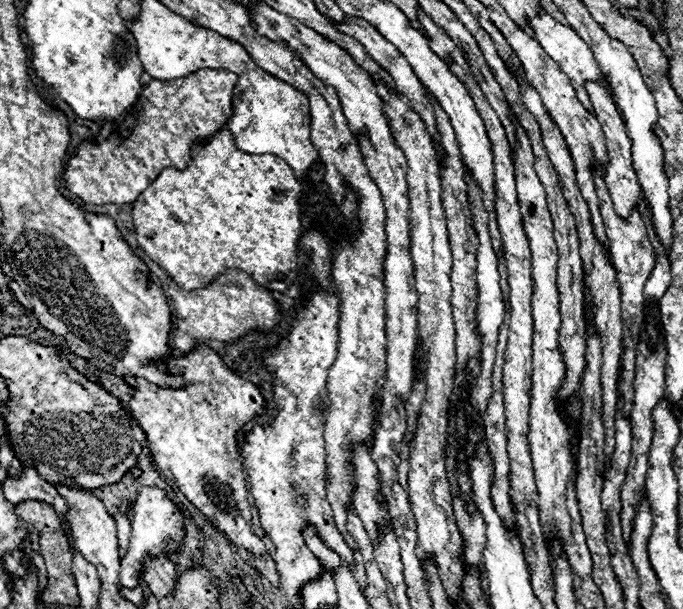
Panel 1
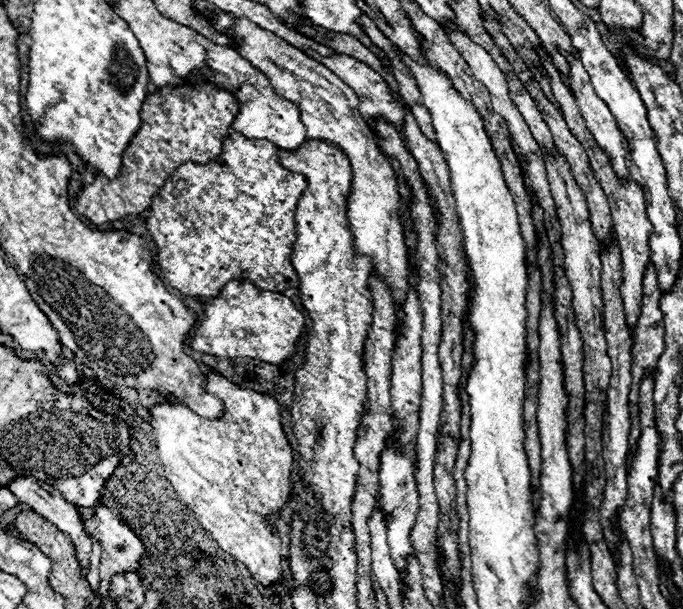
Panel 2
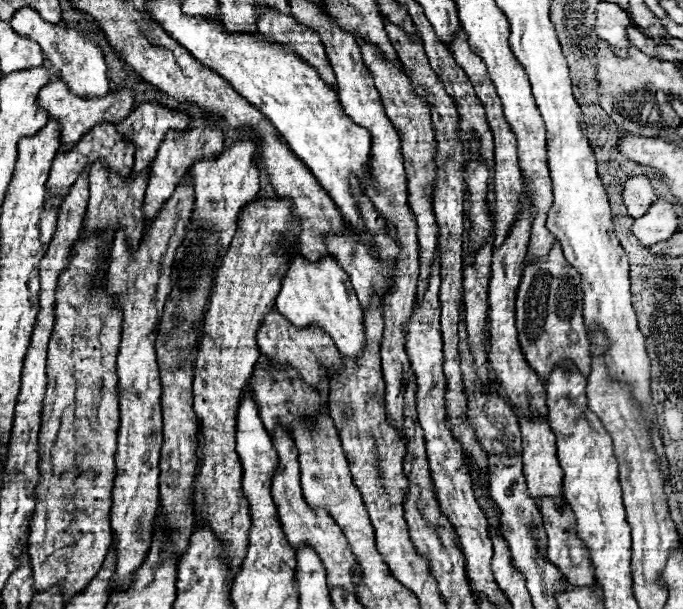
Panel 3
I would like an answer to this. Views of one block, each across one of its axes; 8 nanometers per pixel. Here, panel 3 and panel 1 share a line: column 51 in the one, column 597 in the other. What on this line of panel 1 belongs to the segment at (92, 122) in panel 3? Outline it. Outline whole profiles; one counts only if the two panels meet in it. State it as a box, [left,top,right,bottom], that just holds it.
[586,82,640,218]

